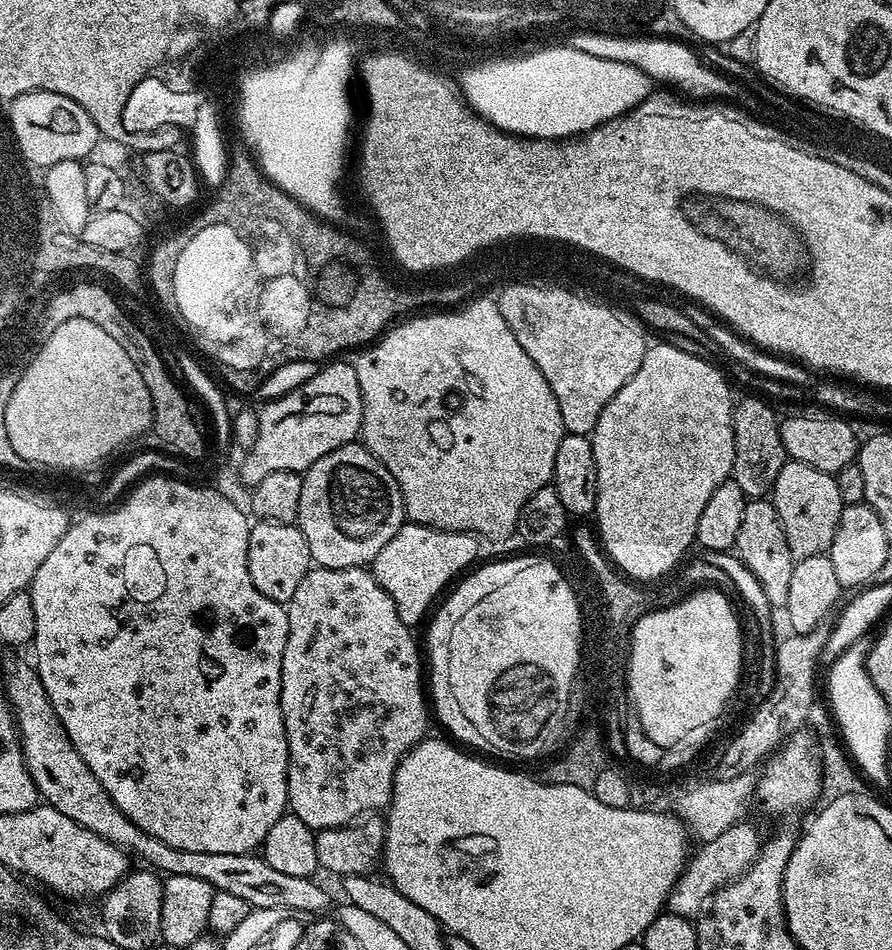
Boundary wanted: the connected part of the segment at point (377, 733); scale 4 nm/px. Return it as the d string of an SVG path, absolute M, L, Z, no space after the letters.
M313 567L311 572L306 574L306 578L302 578L302 582L298 585L298 590L294 590L294 598L289 600L288 609L288 637L286 638L286 650L282 654L282 686L280 687L280 709L282 710L282 718L284 719L284 729L286 730L286 742L288 743L288 802L290 805L291 815L302 818L302 822L306 822L306 826L310 826L314 830L321 828L340 828L344 824L353 823L357 818L363 817L365 814L375 813L377 810L387 809L392 798L392 779L396 773L396 768L400 764L400 760L407 752L412 749L413 744L417 744L419 740L425 739L428 728L428 712L430 716L430 704L426 699L426 676L420 673L420 660L422 664L422 648L416 645L416 640L412 637L413 629L406 623L402 622L402 618L398 618L398 606L394 606L394 598L390 598L390 594L386 594L386 590L382 590L382 586L378 586L378 582L374 579L371 571L367 567L362 568L321 568Z

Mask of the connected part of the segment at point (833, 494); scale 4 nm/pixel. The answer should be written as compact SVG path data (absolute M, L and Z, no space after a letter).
M789 459L777 474L770 499L776 505L780 521L786 530L786 542L797 560L827 553L832 545L834 530L838 526L838 518L846 503L842 494L838 494L833 473Z

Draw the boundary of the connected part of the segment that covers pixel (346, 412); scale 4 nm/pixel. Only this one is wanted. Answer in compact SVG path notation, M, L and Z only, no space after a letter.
M336 362L325 363L306 383L284 396L269 399L265 408L259 409L257 441L243 453L244 461L238 464L246 485L254 486L262 482L266 474L278 470L303 473L318 458L359 437L362 398L356 369L351 363L332 363Z

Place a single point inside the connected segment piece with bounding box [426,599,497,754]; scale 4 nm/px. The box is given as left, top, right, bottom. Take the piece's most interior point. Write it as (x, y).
(440, 652)

